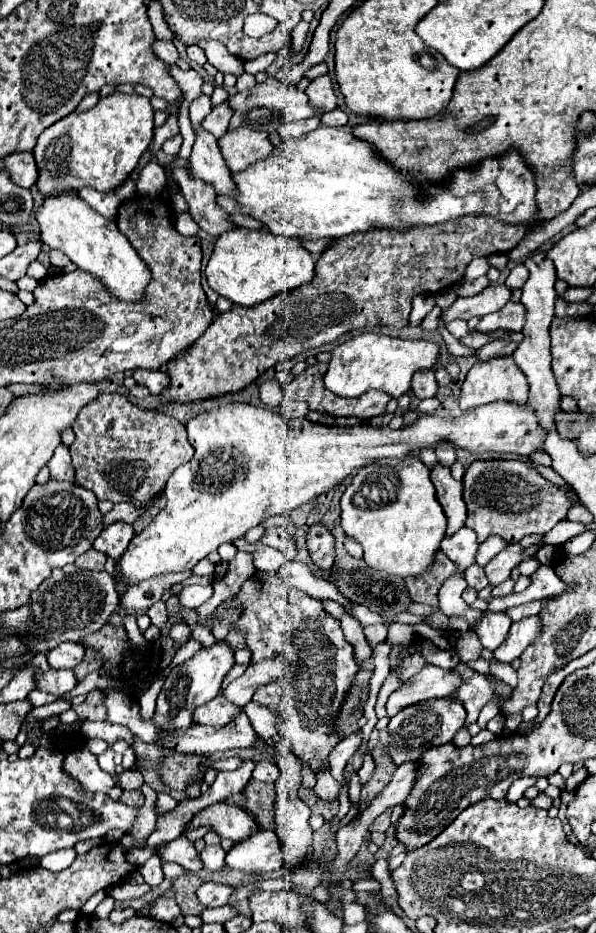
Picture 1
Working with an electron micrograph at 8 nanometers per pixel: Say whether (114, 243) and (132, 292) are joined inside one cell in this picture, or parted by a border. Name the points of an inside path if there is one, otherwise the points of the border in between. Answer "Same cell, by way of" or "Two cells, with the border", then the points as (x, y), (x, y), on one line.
Same cell, by way of (129, 267)

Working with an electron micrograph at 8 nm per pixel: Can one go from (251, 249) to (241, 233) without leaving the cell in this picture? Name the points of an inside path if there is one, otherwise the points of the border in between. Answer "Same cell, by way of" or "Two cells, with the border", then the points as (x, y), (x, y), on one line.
Same cell, by way of (241, 245)

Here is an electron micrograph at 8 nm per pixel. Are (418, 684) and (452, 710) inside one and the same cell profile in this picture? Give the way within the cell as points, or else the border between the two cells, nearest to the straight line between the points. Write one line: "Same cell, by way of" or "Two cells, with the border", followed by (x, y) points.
Two cells, with the border (390, 718), (398, 714), (406, 706), (414, 705), (416, 702), (423, 702), (430, 698), (451, 697)

